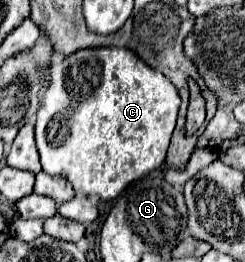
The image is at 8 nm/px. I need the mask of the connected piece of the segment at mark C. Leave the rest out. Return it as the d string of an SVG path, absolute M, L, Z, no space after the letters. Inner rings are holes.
M126 48L78 50L50 68L50 80L40 100L34 134L42 168L48 174L66 178L80 194L114 200L130 182L164 164L178 108L176 86L162 72L148 68L134 52Z

